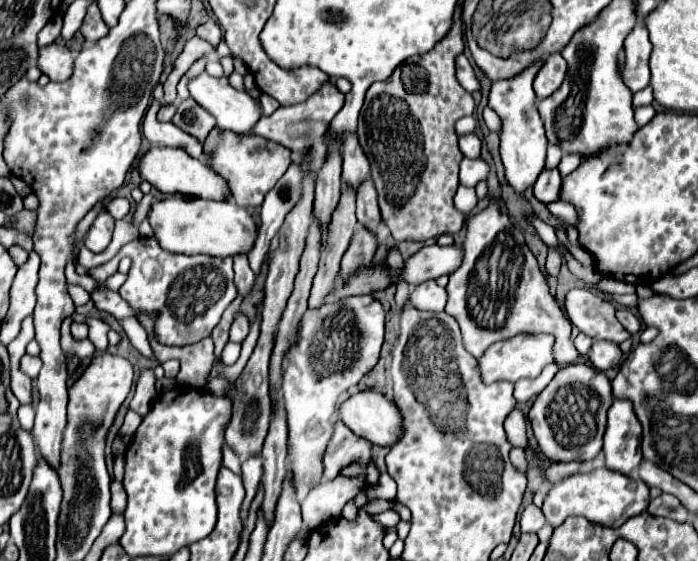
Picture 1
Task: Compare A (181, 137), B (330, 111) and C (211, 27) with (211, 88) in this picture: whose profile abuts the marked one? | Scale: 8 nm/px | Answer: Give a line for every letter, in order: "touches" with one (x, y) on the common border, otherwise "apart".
A: apart
B: touches (256, 123)
C: apart

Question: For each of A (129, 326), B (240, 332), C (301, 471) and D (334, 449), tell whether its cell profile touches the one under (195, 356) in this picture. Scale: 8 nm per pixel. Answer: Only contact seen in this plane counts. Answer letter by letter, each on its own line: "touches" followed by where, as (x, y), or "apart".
A: touches (147, 337)
B: apart
C: apart
D: apart

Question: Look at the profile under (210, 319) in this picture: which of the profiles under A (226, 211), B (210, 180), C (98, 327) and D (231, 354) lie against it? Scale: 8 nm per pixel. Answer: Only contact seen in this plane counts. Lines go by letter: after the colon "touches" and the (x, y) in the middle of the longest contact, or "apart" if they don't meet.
A: touches (190, 254)
B: apart
C: apart
D: apart

